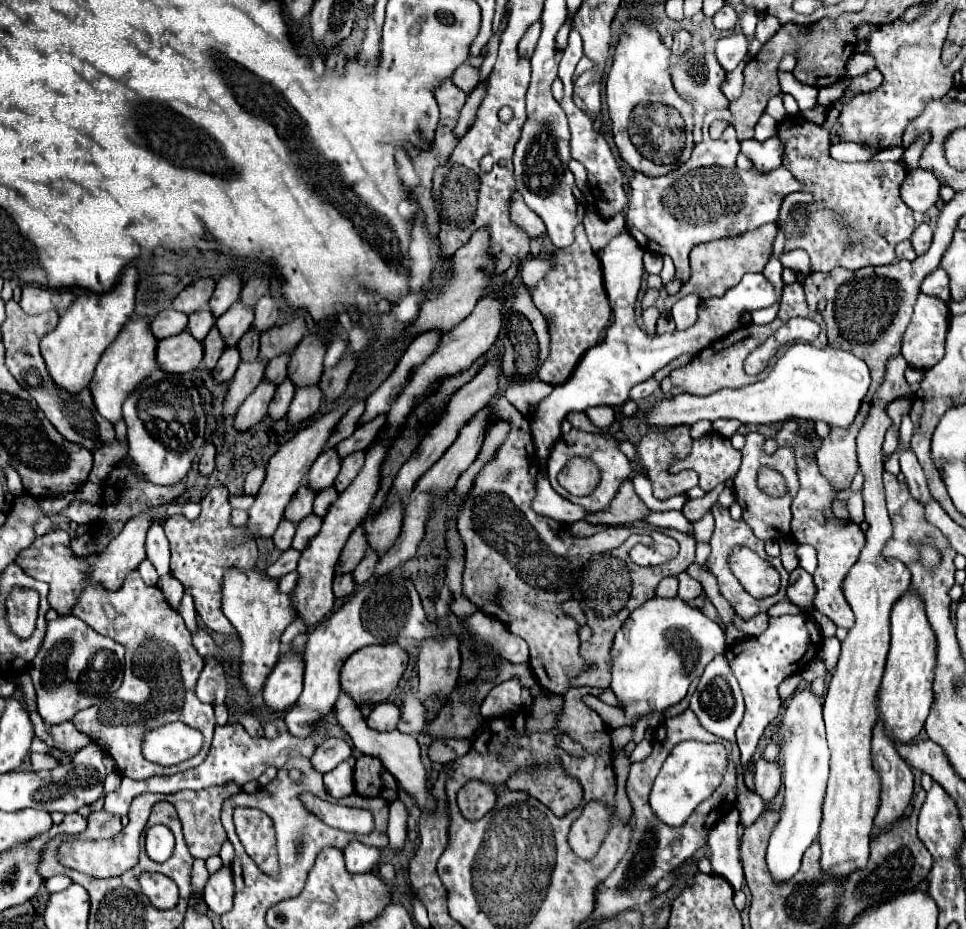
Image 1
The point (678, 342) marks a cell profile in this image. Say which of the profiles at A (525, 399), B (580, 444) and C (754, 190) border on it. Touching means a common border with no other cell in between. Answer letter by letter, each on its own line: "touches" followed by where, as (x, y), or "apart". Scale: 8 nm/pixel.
A: touches (540, 401)
B: touches (550, 449)
C: touches (635, 240)

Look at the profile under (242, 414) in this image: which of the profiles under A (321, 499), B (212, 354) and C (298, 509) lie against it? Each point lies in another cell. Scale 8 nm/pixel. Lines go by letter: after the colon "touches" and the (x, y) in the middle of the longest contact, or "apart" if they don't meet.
A: apart
B: apart
C: apart

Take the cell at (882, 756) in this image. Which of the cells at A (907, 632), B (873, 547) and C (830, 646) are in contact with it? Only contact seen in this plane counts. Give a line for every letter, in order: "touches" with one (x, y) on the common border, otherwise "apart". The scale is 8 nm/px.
A: touches (886, 730)
B: touches (878, 775)
C: apart

